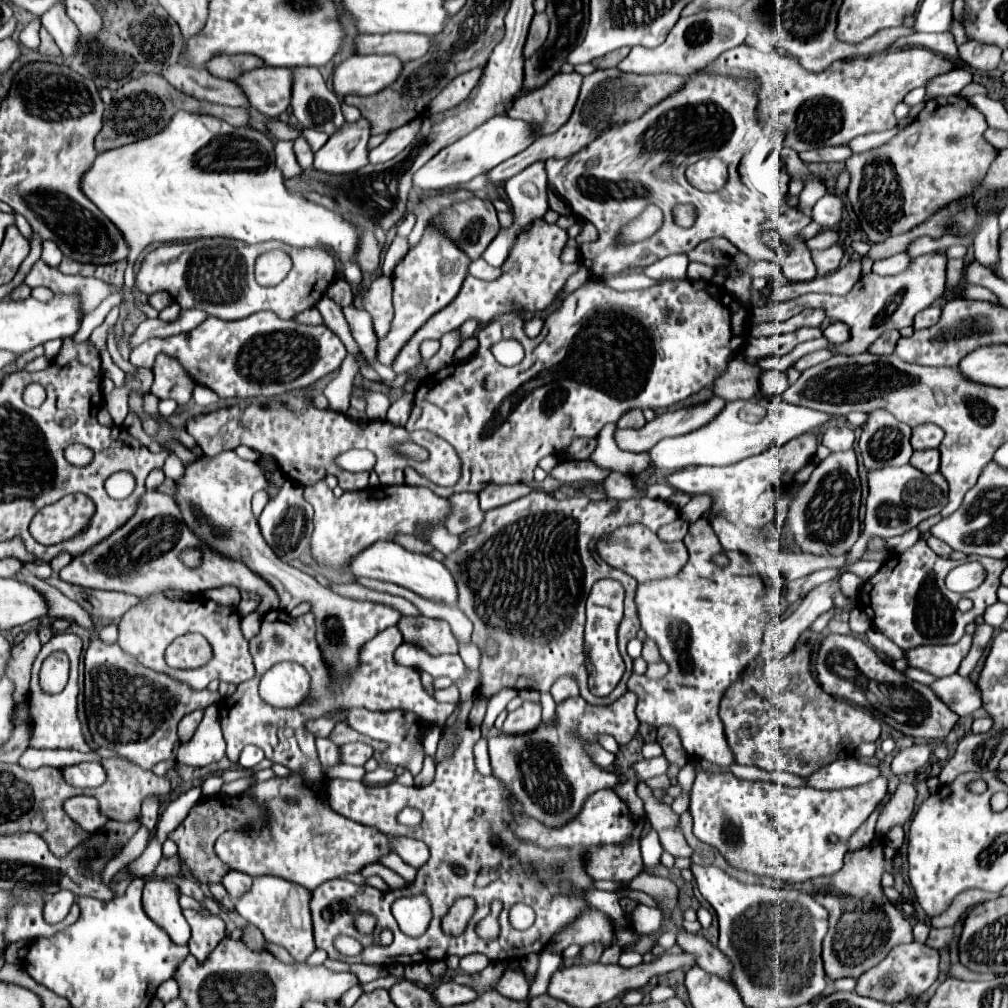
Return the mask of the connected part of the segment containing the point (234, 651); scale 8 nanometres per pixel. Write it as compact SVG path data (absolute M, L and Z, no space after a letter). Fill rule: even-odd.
M154 593L146 599L142 599L138 605L134 605L128 613L118 623L118 645L122 647L124 653L134 657L138 663L142 663L148 669L154 669L158 673L164 673L180 683L186 683L188 687L200 691L206 689L210 681L220 679L228 683L242 683L254 677L254 663L248 651L248 641L244 639L240 631L240 615L232 607L216 605L210 599L196 597L190 601L170 601L162 593ZM184 633L202 633L208 643L214 649L214 659L200 667L200 669L190 669L190 671L180 671L172 669L164 661L164 649L170 645L176 637Z

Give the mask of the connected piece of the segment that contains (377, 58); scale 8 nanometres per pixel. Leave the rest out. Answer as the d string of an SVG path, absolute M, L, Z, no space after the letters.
M352 55L334 69L332 87L336 95L374 95L392 85L402 71L394 55Z

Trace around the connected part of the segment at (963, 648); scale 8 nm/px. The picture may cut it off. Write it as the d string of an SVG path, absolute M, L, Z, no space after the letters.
M964 635L958 643L951 645L924 645L918 649L910 649L906 651L906 657L912 667L924 669L934 677L946 677L958 671L962 659L970 651L970 643L972 635Z

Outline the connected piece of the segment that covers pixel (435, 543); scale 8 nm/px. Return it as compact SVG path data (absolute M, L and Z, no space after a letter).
M430 525L428 535L430 537L426 537L426 543L430 543L434 549L438 549L444 555L452 553L458 547L458 541L460 541L460 537L446 533L446 529L442 525Z

